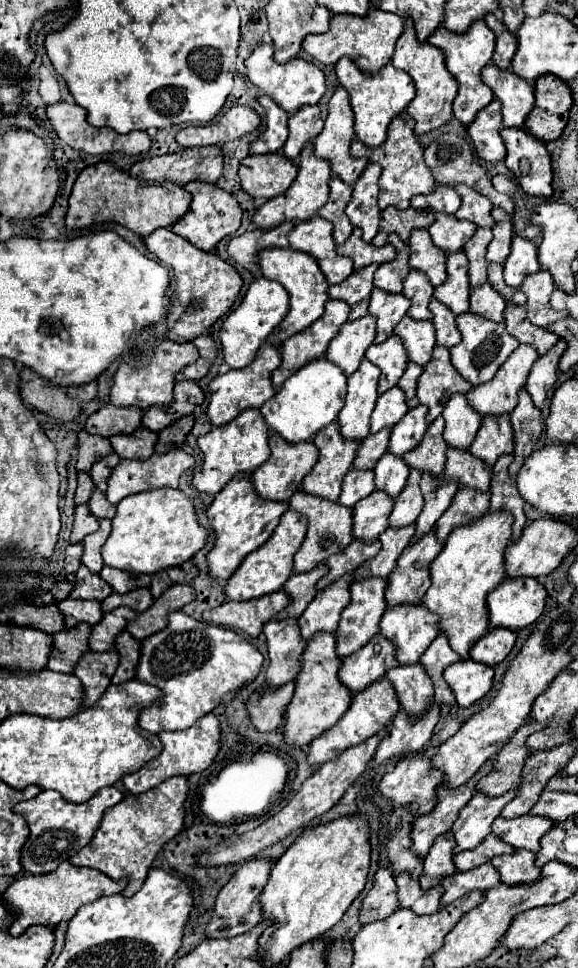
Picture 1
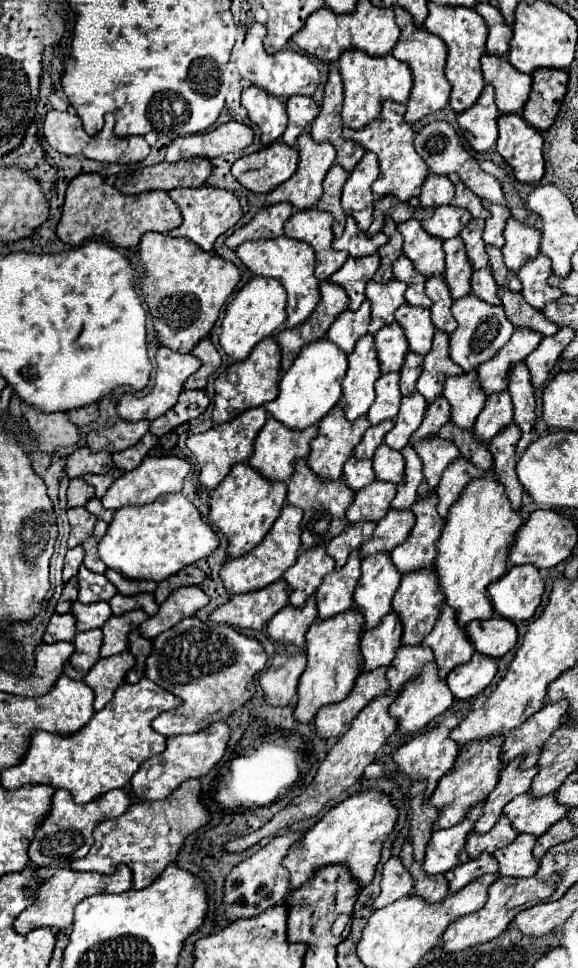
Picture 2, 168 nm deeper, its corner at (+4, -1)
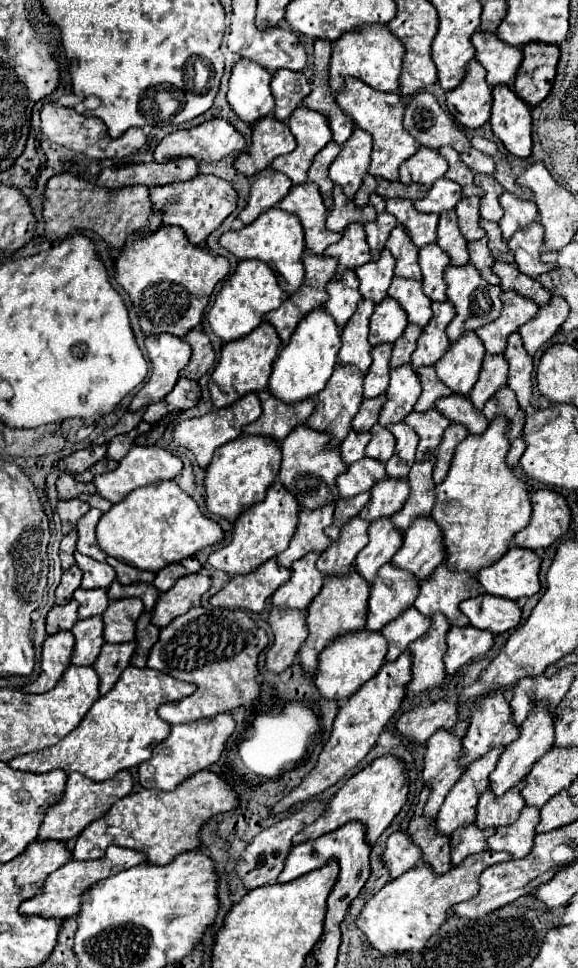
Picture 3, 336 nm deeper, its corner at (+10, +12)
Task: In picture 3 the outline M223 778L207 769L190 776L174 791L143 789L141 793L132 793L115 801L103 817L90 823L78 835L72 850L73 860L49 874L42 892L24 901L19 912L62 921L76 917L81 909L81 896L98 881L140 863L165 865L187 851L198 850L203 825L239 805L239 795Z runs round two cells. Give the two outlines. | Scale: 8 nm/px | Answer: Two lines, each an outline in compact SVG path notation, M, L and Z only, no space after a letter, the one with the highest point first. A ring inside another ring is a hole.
M207 769L190 776L174 791L143 789L141 793L122 797L103 817L90 823L78 835L72 850L73 859L101 859L109 845L117 845L146 853L147 864L165 865L187 851L198 850L201 845L199 832L203 825L239 805L239 795L223 778L223 775L216 775Z
M109 845L105 855L101 859L79 861L73 859L68 864L61 866L54 873L46 877L45 886L42 892L37 896L24 901L20 905L19 912L25 915L38 915L44 919L59 919L64 921L66 918L76 917L80 913L80 898L91 889L95 883L108 879L112 875L122 873L126 869L130 869L140 863L146 863L146 853L135 851L134 849L126 849L126 847L118 847L117 845Z

